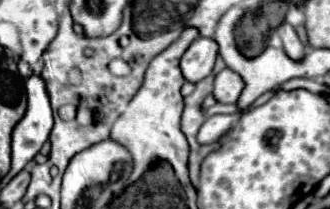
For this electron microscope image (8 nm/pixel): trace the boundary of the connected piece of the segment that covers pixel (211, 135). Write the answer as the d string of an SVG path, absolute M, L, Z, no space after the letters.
M215 114L215 116L209 116L203 126L199 128L199 134L197 134L197 142L199 144L211 144L211 142L217 142L227 130L233 128L233 124L239 120L239 114Z

